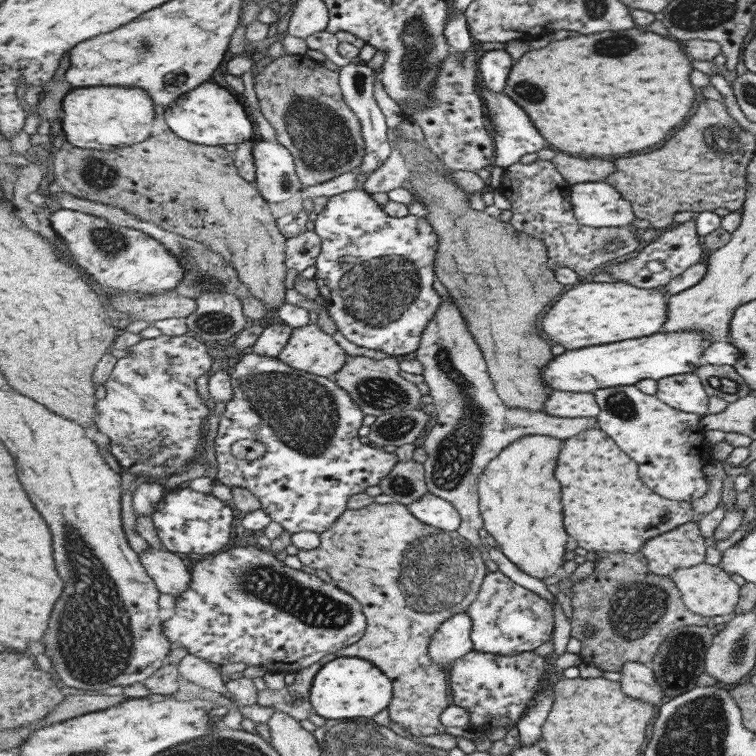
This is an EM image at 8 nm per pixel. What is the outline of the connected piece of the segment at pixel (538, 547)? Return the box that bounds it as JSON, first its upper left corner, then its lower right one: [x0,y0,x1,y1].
[479,435,569,580]

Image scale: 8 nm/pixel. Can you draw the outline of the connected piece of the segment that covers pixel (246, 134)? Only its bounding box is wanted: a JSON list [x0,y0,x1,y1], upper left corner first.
[165,83,255,146]

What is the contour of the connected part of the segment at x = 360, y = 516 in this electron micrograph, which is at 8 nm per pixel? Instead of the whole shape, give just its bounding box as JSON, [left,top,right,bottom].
[297,501,488,738]

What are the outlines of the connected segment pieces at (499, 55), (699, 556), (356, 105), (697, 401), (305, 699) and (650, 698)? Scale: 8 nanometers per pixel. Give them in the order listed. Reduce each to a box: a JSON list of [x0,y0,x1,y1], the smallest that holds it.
[[480,50,514,94],[640,522,705,576],[339,61,391,175],[658,374,708,414],[257,664,321,720],[620,662,668,706]]

